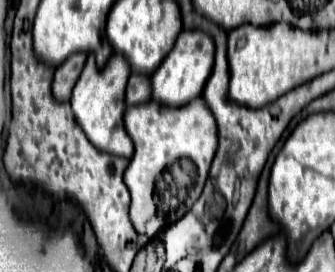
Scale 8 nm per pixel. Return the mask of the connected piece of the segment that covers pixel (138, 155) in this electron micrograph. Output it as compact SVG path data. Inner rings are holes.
M202 97L192 99L192 103L186 103L184 107L164 107L154 99L142 105L132 105L126 109L124 125L134 141L134 157L130 159L130 165L124 173L124 183L132 193L130 219L138 233L148 235L152 239L166 223L166 217L182 217L192 207L194 195L198 199L198 195L202 193L204 181L210 171L210 163L218 149L218 127L210 107ZM178 161L190 161L190 187L178 187L178 195L172 195L170 207L160 209L156 199L156 181L164 175L168 167L172 167Z

